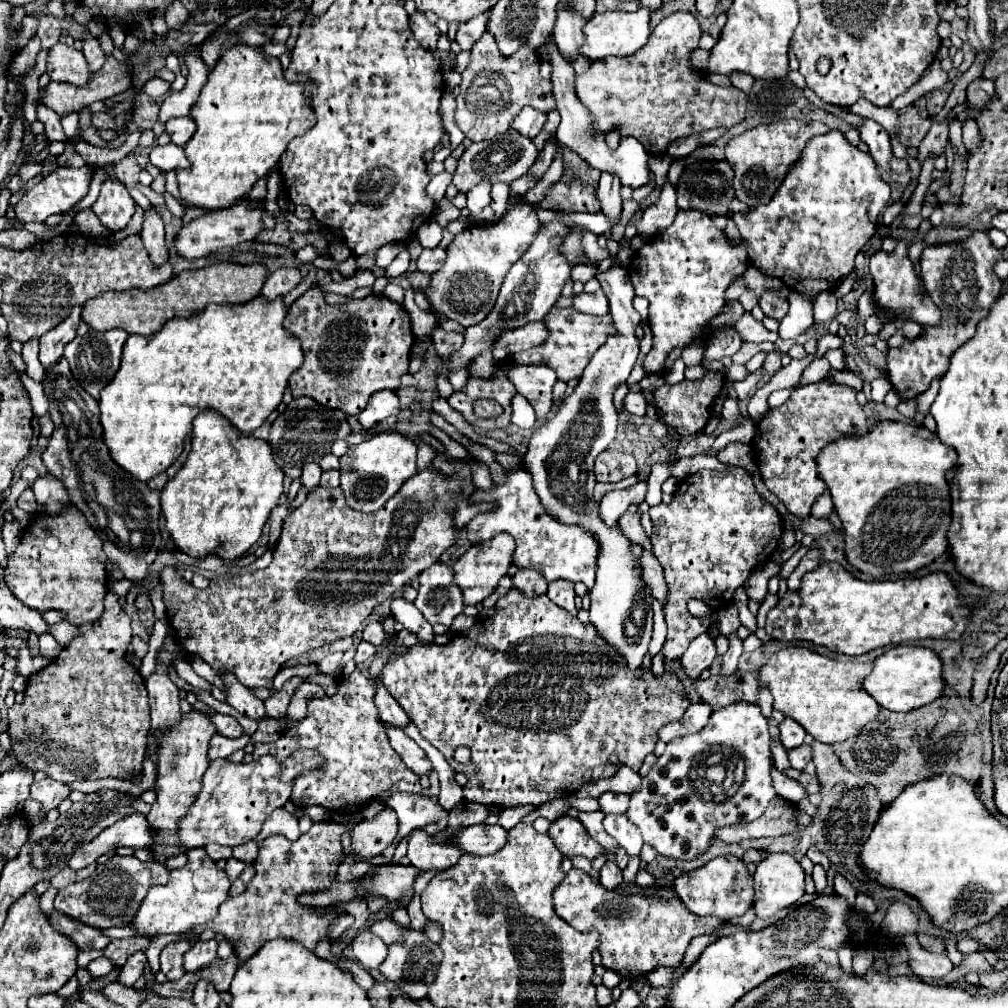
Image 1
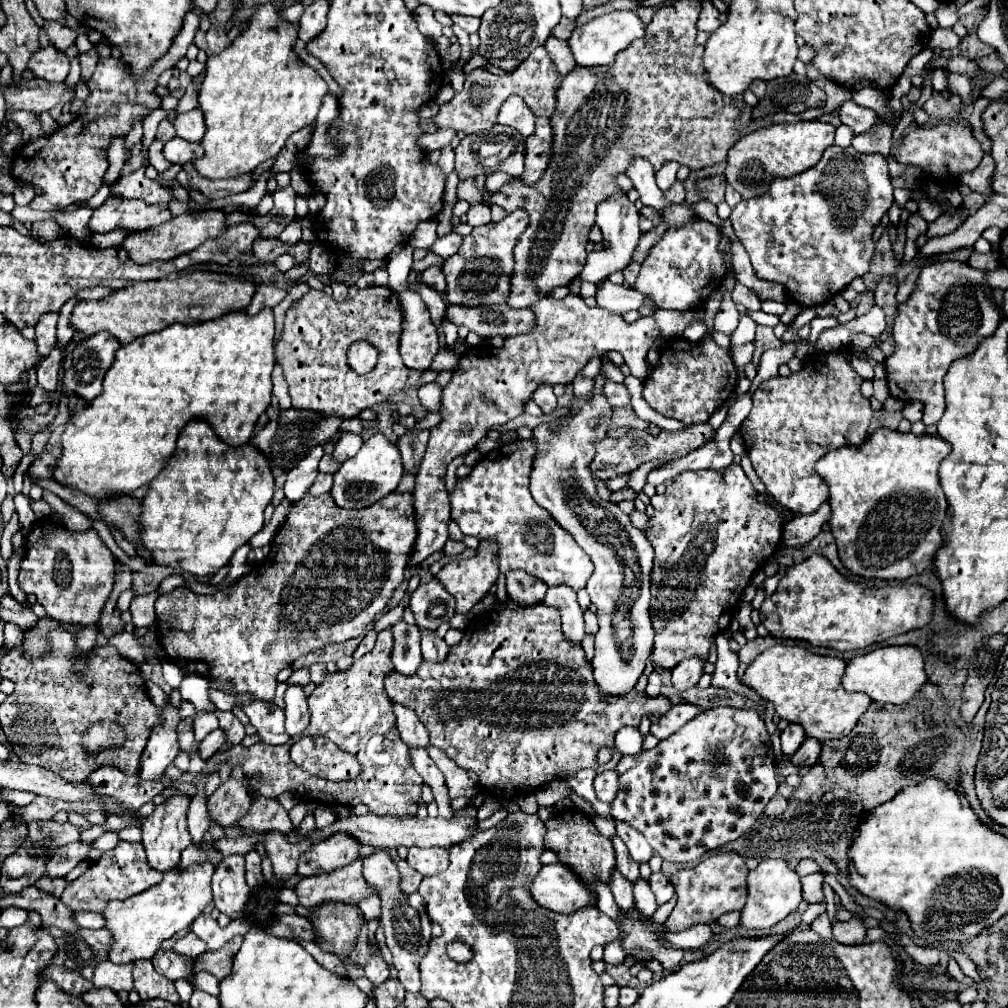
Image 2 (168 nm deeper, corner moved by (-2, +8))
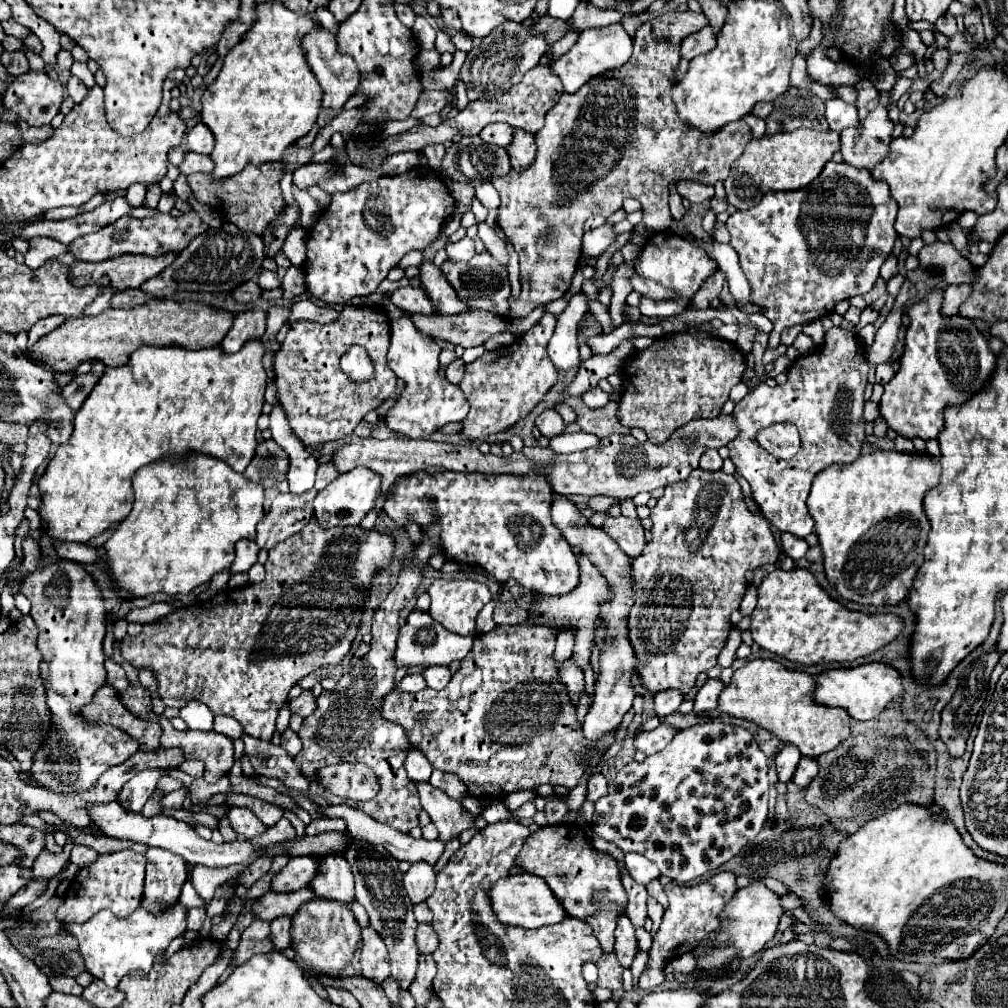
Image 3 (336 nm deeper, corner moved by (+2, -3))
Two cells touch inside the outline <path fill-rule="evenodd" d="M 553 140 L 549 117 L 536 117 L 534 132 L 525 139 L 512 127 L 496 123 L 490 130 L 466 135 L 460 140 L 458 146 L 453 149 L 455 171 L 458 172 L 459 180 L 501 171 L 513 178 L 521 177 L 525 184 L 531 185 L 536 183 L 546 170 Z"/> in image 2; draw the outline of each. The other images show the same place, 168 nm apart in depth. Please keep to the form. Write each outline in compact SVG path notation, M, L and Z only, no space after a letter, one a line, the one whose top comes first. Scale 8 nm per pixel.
M536 117L534 132L524 140L524 170L521 179L524 180L525 184L536 183L546 170L553 140L549 117Z
M495 124L490 130L477 134L466 135L454 148L455 171L459 180L465 178L477 178L479 175L487 175L501 171L513 178L522 176L524 170L524 137L520 136L512 127Z

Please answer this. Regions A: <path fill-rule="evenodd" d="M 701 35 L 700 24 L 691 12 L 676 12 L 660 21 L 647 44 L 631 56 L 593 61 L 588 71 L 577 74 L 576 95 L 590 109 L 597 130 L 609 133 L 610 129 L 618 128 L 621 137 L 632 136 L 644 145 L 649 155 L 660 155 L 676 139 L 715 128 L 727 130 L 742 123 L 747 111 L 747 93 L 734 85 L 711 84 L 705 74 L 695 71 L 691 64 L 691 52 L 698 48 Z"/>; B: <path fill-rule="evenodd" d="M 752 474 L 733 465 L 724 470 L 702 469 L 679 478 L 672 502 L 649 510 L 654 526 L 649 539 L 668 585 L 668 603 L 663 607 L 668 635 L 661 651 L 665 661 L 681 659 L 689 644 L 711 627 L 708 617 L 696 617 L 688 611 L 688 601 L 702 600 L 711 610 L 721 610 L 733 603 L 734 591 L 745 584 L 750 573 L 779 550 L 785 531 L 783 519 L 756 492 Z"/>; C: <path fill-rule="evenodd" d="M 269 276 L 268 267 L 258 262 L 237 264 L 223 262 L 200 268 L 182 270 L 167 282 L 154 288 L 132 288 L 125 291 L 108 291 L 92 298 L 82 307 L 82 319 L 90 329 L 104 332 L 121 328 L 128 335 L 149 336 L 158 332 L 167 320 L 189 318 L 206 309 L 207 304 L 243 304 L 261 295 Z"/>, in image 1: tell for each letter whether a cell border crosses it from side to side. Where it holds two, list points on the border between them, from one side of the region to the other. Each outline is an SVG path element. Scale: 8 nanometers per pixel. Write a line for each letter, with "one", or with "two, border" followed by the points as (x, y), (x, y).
A: one
B: one
C: one

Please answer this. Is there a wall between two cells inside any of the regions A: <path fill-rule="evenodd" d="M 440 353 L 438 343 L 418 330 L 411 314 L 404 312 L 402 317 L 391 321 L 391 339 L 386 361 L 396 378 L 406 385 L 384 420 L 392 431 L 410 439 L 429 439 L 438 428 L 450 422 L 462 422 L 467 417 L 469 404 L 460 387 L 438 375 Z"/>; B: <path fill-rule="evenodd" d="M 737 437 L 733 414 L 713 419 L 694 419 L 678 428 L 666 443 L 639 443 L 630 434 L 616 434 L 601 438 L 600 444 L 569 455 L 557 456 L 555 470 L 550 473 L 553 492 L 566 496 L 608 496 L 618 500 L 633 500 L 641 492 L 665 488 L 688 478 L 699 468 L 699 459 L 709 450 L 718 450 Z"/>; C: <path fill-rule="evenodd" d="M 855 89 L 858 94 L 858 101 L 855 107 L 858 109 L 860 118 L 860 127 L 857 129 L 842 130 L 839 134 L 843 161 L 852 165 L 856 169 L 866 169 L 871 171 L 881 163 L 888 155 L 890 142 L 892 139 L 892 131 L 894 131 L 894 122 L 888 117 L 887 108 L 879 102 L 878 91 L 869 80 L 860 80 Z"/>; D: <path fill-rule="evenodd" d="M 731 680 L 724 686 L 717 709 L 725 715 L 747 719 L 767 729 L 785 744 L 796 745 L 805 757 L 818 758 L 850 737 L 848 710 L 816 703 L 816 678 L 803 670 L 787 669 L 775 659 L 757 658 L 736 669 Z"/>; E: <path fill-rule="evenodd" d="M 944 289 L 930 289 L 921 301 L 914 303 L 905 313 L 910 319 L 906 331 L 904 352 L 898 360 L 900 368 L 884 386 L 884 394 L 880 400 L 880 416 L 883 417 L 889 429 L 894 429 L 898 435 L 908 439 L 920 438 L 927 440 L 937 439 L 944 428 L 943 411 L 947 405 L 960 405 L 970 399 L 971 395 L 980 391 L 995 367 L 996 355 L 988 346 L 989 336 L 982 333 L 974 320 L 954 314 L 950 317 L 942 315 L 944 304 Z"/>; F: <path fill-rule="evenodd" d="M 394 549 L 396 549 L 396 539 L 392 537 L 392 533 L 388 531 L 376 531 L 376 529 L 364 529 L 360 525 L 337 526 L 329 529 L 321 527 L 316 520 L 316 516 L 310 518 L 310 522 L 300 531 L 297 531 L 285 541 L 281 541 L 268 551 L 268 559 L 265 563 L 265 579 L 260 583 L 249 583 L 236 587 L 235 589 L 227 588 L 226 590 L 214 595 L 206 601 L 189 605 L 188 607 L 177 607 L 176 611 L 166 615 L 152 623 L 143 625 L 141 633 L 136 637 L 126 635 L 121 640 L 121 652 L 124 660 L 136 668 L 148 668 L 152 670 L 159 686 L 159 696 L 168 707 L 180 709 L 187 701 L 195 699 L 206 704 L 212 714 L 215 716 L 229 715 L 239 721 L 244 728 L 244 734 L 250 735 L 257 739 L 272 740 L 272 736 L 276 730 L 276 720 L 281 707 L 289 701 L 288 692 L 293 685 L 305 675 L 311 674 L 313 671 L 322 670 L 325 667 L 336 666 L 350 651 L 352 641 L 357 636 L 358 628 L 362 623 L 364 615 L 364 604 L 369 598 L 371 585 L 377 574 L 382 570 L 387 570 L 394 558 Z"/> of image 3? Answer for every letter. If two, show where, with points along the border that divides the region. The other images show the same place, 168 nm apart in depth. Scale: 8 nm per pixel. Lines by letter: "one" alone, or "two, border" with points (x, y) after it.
A: one
B: one
C: one
D: one
E: one
F: one

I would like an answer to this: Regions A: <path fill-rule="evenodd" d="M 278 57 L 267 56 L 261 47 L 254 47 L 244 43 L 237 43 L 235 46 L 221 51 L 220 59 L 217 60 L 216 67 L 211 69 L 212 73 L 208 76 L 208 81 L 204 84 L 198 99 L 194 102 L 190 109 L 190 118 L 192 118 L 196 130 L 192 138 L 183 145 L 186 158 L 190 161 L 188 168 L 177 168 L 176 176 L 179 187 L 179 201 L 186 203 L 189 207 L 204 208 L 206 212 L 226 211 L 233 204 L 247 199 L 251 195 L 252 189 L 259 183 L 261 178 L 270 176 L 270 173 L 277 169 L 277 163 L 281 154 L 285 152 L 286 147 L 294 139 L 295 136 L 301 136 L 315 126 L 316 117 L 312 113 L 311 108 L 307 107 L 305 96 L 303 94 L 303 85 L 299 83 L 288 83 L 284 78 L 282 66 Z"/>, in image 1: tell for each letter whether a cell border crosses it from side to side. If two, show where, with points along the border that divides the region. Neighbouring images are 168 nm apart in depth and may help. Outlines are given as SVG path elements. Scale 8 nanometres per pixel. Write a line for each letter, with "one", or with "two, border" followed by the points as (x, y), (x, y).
A: one

